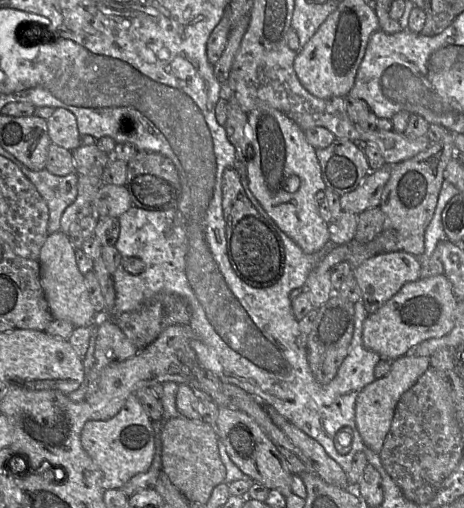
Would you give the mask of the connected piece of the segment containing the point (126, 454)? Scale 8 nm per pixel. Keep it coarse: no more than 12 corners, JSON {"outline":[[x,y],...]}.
{"outline":[[135,394],[108,420],[88,420],[81,444],[121,489],[150,469],[152,420]]}

